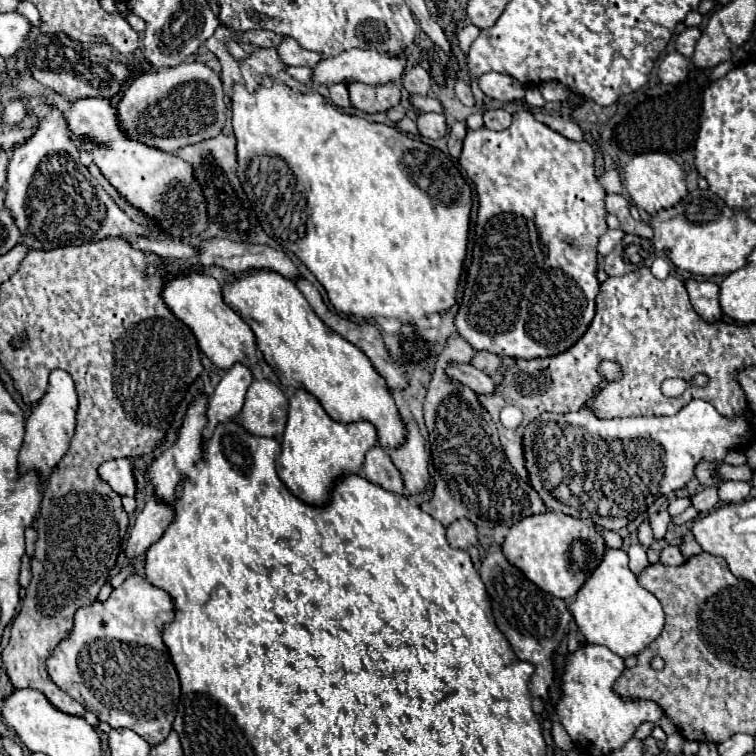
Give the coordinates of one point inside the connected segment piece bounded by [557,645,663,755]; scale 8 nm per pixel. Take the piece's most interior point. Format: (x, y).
(589, 710)

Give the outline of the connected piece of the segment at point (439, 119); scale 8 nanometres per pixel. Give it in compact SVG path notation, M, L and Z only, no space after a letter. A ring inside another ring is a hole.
M421 113L415 123L419 127L419 133L429 139L439 139L447 133L445 117L441 113Z

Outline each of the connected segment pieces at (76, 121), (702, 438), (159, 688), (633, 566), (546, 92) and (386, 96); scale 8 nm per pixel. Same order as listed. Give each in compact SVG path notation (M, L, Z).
M85 97L73 101L65 111L65 119L73 135L85 135L99 143L99 149L91 151L95 165L131 205L153 217L161 225L163 233L169 237L197 237L207 227L207 207L201 195L201 187L193 179L191 165L177 155L157 151L137 141L127 141L125 133L117 125L115 109L109 99Z
M701 399L691 401L673 417L641 417L641 421L599 421L591 407L583 407L581 411L567 415L543 413L525 427L523 445L529 481L553 513L561 511L571 517L589 519L601 529L619 531L639 513L643 513L651 501L685 487L685 483L693 477L693 467L697 461L725 459L731 449L745 441L747 427L747 419L725 419L711 403Z
M131 575L123 581L121 587L113 589L105 603L91 603L77 609L73 617L73 627L59 641L59 645L47 657L47 671L51 681L79 701L87 711L95 713L99 721L109 723L111 727L127 727L139 733L151 747L167 739L173 723L173 679L175 679L175 709L179 703L179 679L173 667L173 661L167 653L167 647L161 639L163 625L173 619L173 601L169 593L153 587L139 575Z
M635 543L635 545L631 545L629 547L629 569L635 573L635 575L639 575L645 567L649 567L649 561L647 561L647 553L645 553L645 549L643 549L643 545L639 545L639 543Z
M547 81L539 85L539 91L545 101L565 101L569 97L569 89L557 81Z
M349 83L349 97L353 107L357 107L363 113L385 113L391 107L399 105L401 101L401 91L393 83L371 87L365 83Z

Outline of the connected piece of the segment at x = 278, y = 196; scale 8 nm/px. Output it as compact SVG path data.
M241 83L233 85L231 95L233 107L233 131L237 139L237 173L259 217L263 231L275 239L283 249L295 253L299 261L317 277L317 281L325 287L331 305L341 313L351 313L357 317L395 317L405 323L413 323L419 317L427 317L431 313L445 313L455 305L457 293L457 279L461 275L465 249L467 249L467 229L469 229L469 213L471 213L471 189L467 181L461 177L455 163L441 153L439 149L411 139L403 135L399 129L369 123L363 117L347 115L333 107L323 95L319 93L295 93L285 83L263 83L253 93L249 93Z

